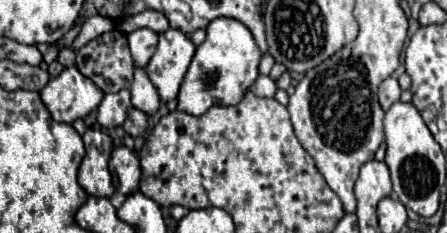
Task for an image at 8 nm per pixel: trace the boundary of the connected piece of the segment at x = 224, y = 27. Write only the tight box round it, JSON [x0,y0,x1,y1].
[177,18,261,116]

